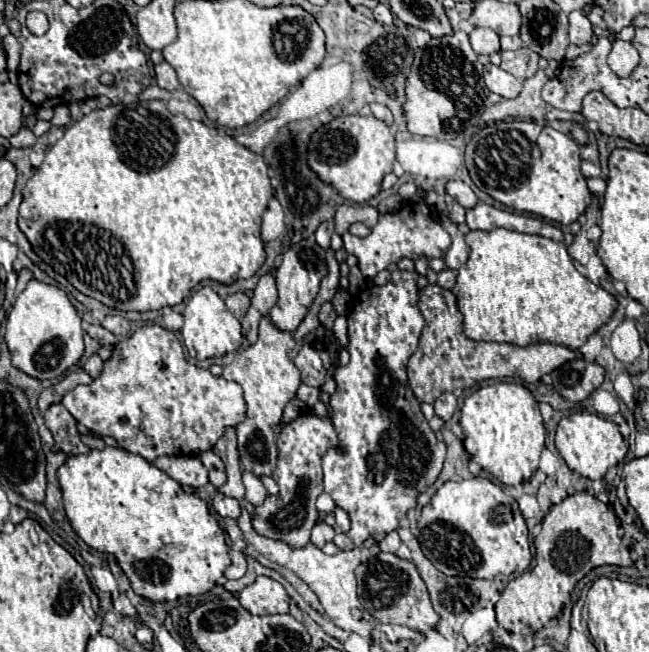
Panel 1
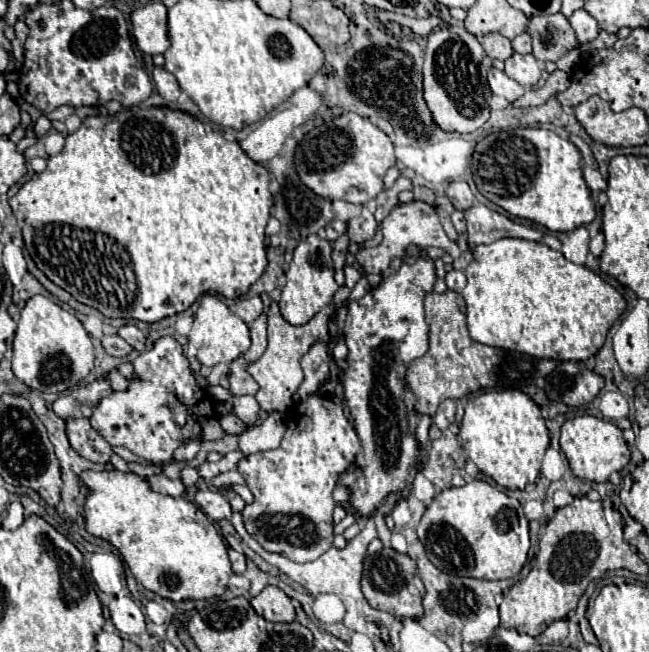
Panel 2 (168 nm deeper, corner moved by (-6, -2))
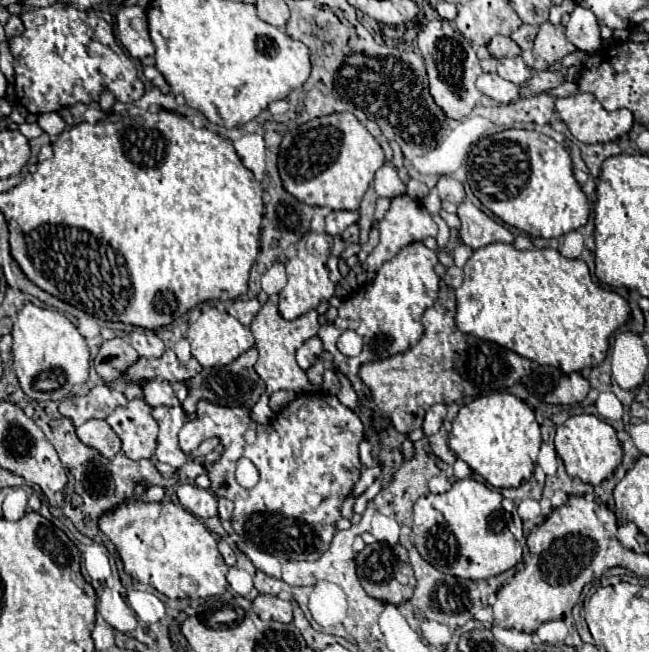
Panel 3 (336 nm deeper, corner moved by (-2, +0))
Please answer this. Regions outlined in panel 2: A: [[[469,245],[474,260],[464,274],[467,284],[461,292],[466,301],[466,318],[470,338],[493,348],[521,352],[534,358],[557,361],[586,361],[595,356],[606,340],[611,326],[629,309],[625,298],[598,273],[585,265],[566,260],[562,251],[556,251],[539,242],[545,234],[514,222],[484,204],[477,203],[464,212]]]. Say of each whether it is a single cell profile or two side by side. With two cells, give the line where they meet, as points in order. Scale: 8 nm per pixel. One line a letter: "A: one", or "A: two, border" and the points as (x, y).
A: two, border (538, 241), (507, 236), (475, 246)

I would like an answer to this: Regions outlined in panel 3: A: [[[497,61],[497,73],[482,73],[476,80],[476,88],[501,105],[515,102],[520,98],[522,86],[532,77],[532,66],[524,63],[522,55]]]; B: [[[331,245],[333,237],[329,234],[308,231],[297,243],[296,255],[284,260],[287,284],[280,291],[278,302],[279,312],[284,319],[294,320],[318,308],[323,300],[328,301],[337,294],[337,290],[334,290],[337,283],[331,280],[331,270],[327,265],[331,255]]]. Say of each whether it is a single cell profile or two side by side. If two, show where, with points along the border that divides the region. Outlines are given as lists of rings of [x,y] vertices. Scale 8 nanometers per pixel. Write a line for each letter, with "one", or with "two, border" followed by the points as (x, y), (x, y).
A: two, border (496, 73), (509, 80), (521, 86)
B: one

